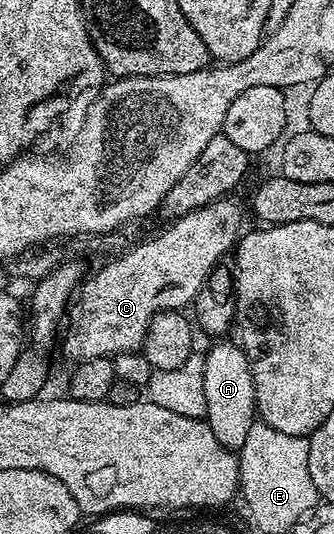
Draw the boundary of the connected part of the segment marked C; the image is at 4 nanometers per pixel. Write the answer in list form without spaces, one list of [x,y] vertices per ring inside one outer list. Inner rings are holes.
[[[231,196],[222,197],[219,201],[210,203],[206,207],[190,211],[185,215],[185,217],[175,218],[175,220],[169,224],[172,226],[170,226],[169,229],[162,230],[161,233],[153,239],[153,241],[144,241],[141,243],[141,245],[134,246],[132,250],[129,248],[127,251],[121,252],[119,256],[117,256],[121,256],[117,259],[117,261],[106,262],[105,265],[93,275],[93,277],[92,274],[85,276],[66,314],[66,329],[68,325],[68,331],[65,333],[65,335],[63,332],[62,335],[62,345],[64,341],[64,353],[69,357],[70,360],[72,360],[72,363],[79,363],[81,361],[85,361],[86,359],[94,359],[95,357],[114,358],[119,353],[130,353],[139,350],[144,344],[144,336],[146,336],[148,333],[148,329],[152,326],[152,321],[157,315],[160,313],[165,313],[166,311],[170,311],[171,309],[175,309],[177,311],[187,310],[187,305],[189,308],[189,306],[195,302],[197,295],[200,294],[200,288],[206,282],[208,282],[208,277],[212,274],[213,269],[217,268],[217,266],[223,262],[220,260],[222,260],[227,253],[229,256],[229,254],[233,252],[234,246],[238,238],[241,236],[242,230],[245,228],[245,226],[243,227],[244,213],[242,210],[240,210],[239,203],[232,200],[233,198]]]

